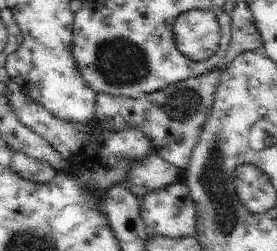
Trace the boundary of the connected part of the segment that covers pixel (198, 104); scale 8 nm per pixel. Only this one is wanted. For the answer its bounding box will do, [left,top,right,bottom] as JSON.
[92,66,221,171]

